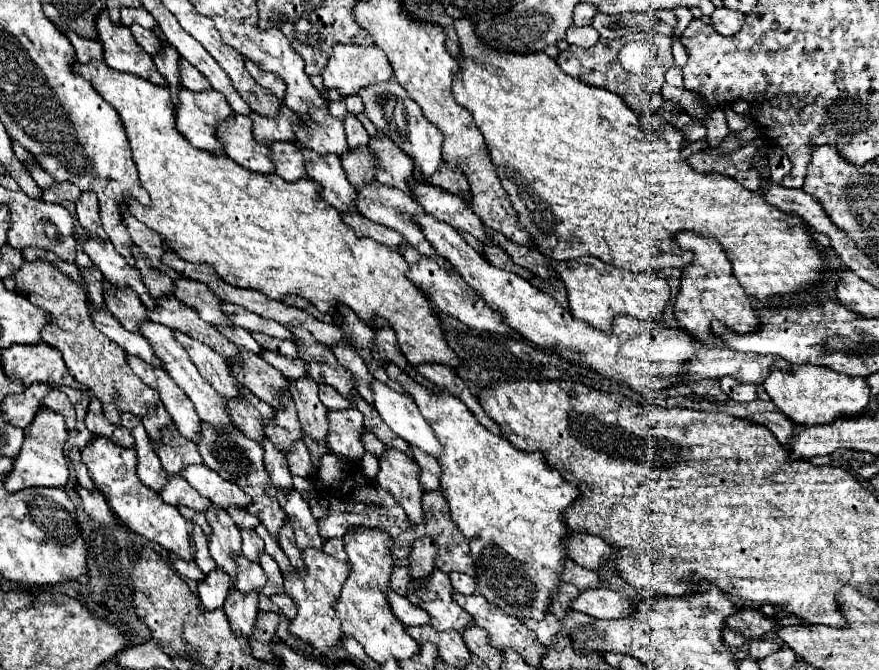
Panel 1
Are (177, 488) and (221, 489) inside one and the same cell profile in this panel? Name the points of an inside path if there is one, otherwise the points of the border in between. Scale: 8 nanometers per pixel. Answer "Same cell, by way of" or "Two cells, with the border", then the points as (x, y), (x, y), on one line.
Two cells, with the border (181, 476), (200, 495), (210, 499), (215, 506)

